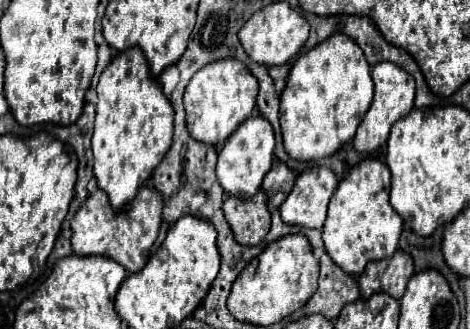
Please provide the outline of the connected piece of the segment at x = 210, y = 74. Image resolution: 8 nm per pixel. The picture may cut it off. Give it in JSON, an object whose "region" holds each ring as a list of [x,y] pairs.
{"region":[[[221,59],[199,69],[185,89],[187,129],[193,139],[207,145],[221,145],[253,111],[257,97],[257,79],[235,59]]]}

